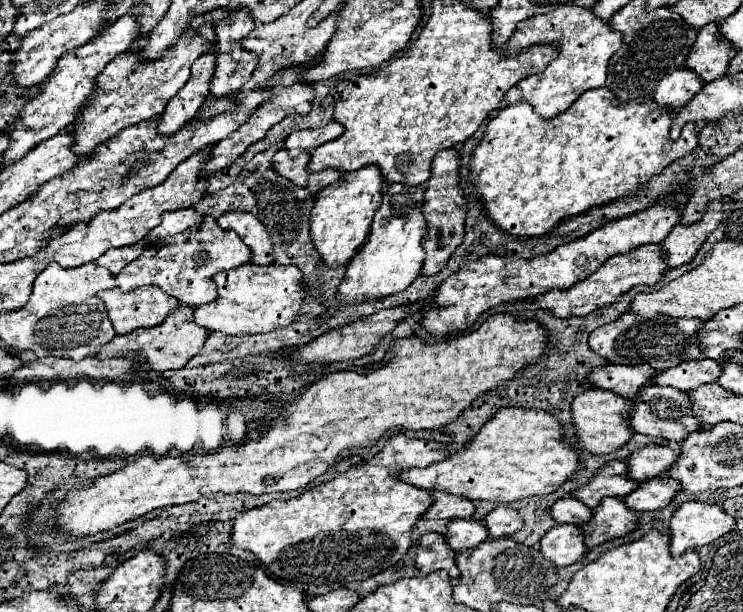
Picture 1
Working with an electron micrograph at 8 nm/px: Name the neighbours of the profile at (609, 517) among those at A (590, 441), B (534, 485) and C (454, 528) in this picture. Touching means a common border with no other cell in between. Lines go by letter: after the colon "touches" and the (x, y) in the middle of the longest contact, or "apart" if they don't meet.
A: apart
B: apart
C: apart

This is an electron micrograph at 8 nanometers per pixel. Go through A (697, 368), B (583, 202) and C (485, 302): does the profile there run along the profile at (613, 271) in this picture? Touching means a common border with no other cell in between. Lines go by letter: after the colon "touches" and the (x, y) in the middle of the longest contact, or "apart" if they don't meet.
A: apart
B: apart
C: touches (597, 269)

